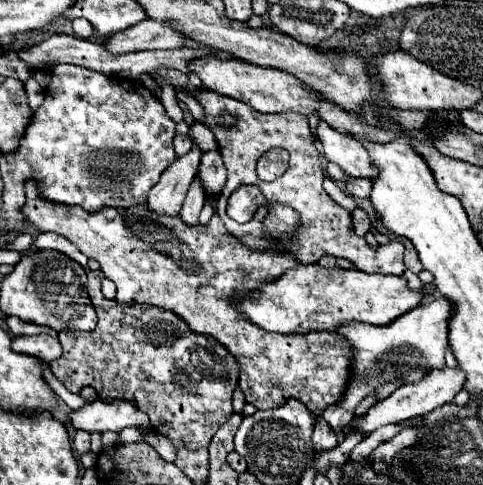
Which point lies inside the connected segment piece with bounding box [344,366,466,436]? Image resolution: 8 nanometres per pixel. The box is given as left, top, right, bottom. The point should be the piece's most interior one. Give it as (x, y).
(438, 388)

